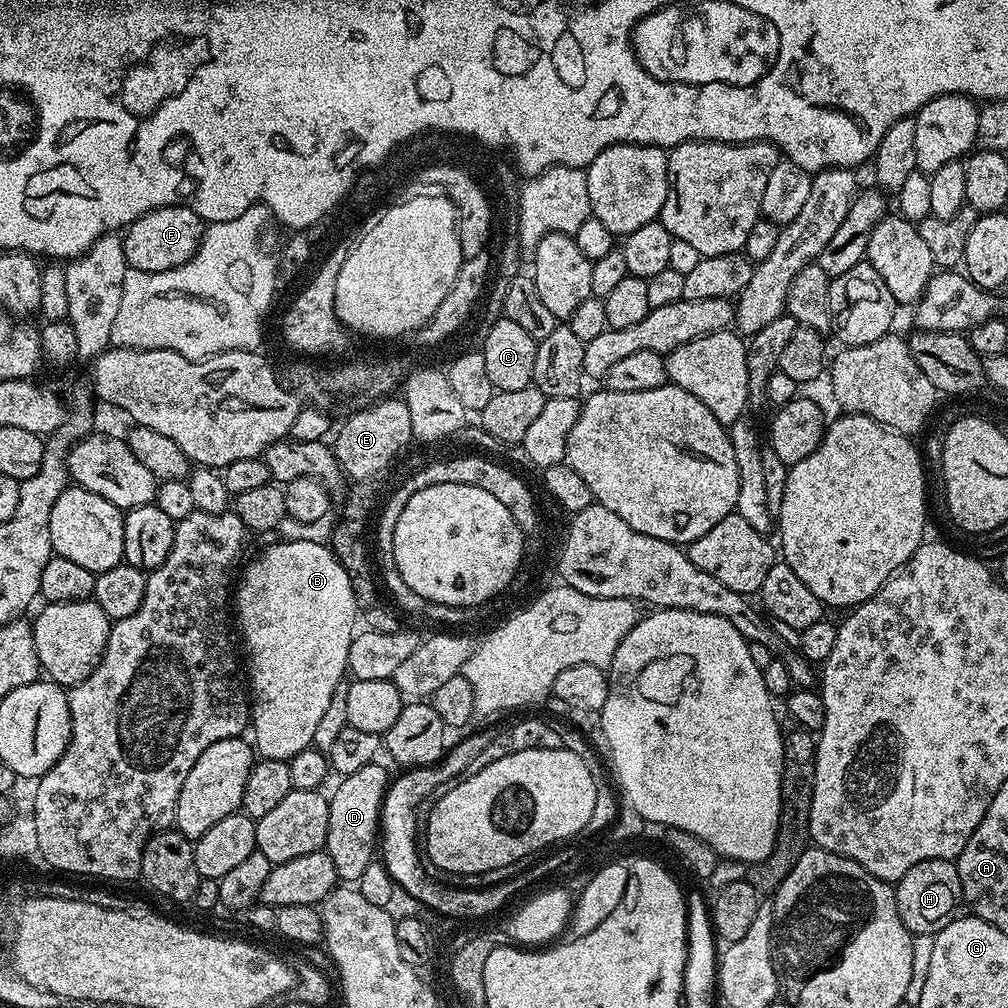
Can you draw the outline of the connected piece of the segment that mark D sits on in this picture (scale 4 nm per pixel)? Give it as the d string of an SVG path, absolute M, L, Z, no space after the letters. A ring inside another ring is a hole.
M377 762L362 766L362 770L343 777L339 781L340 785L330 792L330 826L326 830L324 848L330 858L334 858L334 870L341 881L359 882L366 866L370 866L377 855L380 811L390 783L390 775L382 764Z

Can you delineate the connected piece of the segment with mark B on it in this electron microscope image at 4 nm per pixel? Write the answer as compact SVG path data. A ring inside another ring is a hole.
M281 539L279 543L262 549L252 561L249 559L243 565L242 575L234 588L234 620L238 625L239 639L240 636L244 639L244 648L248 651L246 680L250 685L250 732L251 735L256 735L256 740L254 739L255 751L266 760L289 761L294 754L313 747L314 730L318 727L318 722L322 719L326 706L330 706L330 702L334 698L334 690L345 679L344 676L348 672L350 642L358 631L358 625L356 625L356 620L358 624L358 605L354 598L354 590L350 586L348 572L340 565L338 558L333 554L331 547L327 543L319 544L318 542L285 539Z

